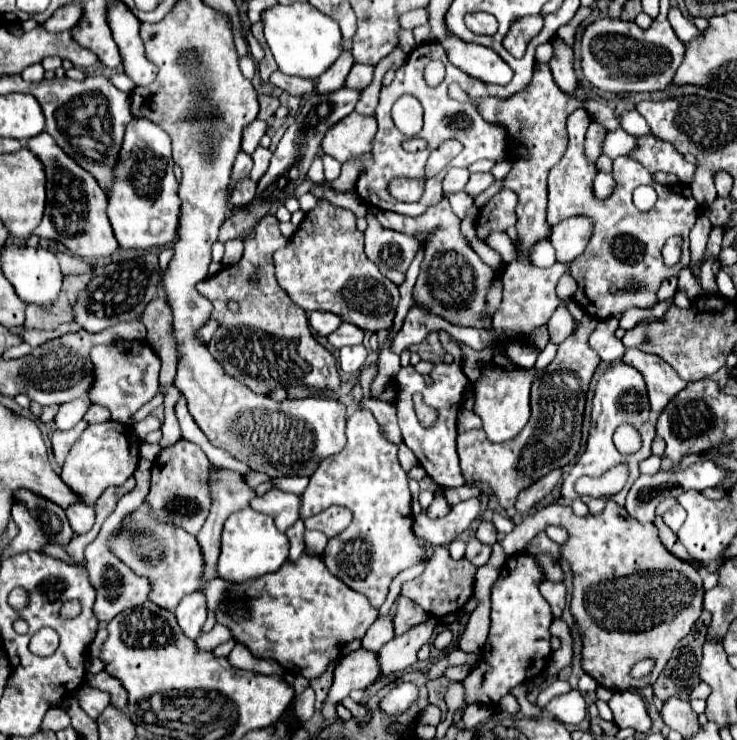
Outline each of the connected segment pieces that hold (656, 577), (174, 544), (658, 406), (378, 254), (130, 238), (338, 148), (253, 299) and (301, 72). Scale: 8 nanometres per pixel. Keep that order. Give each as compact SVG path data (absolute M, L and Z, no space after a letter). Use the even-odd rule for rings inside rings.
M610 501L600 515L586 517L576 517L568 505L552 503L525 517L499 542L505 554L512 556L521 553L533 537L549 525L568 531L560 555L572 569L572 615L584 629L582 667L602 687L612 691L640 689L658 679L676 643L688 635L698 621L704 595L698 569L670 555L660 543L658 529L652 523L642 525L626 515L624 507ZM584 623L588 627L584 627ZM646 657L656 659L654 671L646 679L628 677L632 665Z
M142 505L138 511L132 513L132 517L138 519L138 523L132 523L132 527L126 527L108 539L108 549L120 557L132 571L138 575L146 575L152 581L152 593L150 601L172 611L180 599L196 589L202 587L200 575L204 573L204 555L200 551L200 543L196 543L196 537L188 535L180 527L162 525L156 521L150 521L146 515L146 505Z
M628 349L622 357L624 363L636 367L648 385L648 397L652 405L652 417L656 419L660 411L686 387L688 381L684 381L662 357L650 355L638 349Z
M368 213L366 219L368 219L368 229L364 231L366 257L378 265L384 277L388 277L396 285L402 285L406 279L406 269L410 267L420 243L404 233L380 227L376 215L372 213Z
M134 117L124 135L116 179L108 195L108 219L122 249L166 247L178 237L180 197L172 173L172 145L164 129L144 117Z
M352 113L348 119L336 123L328 129L328 135L322 139L322 149L326 155L346 163L350 159L360 159L366 153L372 153L372 141L378 131L374 115Z
M264 217L248 235L244 235L246 253L238 265L224 267L214 277L208 277L196 285L212 305L212 319L218 321L218 329L206 345L212 357L224 367L226 375L234 375L246 387L260 395L268 395L276 387L320 387L338 389L340 377L334 355L320 345L310 327L306 313L290 301L288 293L278 285L272 269L272 255L276 249L288 243L282 237L278 219ZM258 269L258 283L250 283L250 277ZM228 301L238 303L238 311L228 309Z
M292 3L292 5L274 5L262 13L264 35L272 49L272 55L278 63L278 69L284 75L296 75L304 79L318 79L344 51L342 31L338 23L312 7L310 3Z

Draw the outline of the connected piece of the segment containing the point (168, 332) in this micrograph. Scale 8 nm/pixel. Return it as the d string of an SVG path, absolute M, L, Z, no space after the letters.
M154 297L144 309L144 325L148 329L148 343L160 355L161 370L159 382L161 385L174 384L177 369L178 349L172 327L172 309L166 299Z

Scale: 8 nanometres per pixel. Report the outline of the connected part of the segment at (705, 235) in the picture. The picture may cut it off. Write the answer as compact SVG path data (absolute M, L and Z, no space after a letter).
M701 214L694 224L694 227L691 229L689 235L691 251L690 268L698 265L698 262L702 260L711 230L712 224L705 214Z

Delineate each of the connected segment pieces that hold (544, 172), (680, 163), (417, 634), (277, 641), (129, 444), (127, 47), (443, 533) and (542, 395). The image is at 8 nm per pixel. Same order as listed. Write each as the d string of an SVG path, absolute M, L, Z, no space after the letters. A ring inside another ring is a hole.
M536 65L530 85L524 91L512 95L510 99L488 97L488 99L480 99L478 103L480 103L478 105L480 115L486 121L500 123L508 129L508 137L510 137L510 149L508 149L510 157L508 159L514 163L514 167L508 173L508 177L504 179L504 187L512 189L518 195L518 205L516 205L518 243L516 243L516 249L522 257L530 257L532 247L538 241L550 239L550 235L552 235L552 231L548 229L548 223L546 223L547 178L550 169L562 159L564 151L568 149L566 117L574 109L584 107L584 103L580 103L574 95L566 95L558 89L548 65ZM520 143L530 149L530 159L520 159L514 155L514 145L520 145Z
M652 135L638 138L638 147L632 153L632 158L640 162L650 173L656 171L676 173L684 183L690 183L696 171L696 167L684 161L684 157L671 143L656 140Z
M428 617L424 623L412 627L406 635L398 635L390 643L386 643L378 653L382 675L390 675L394 671L402 671L414 665L418 649L432 639L436 625L438 619Z
M306 553L296 563L286 561L272 575L240 585L220 579L218 589L204 589L204 593L208 609L216 613L216 621L230 627L238 643L246 645L254 655L274 659L288 673L306 679L316 679L332 661L338 663L342 649L362 639L378 617L378 609L368 603L366 595L356 593L334 577L320 557Z
M116 421L88 425L88 429L70 449L60 477L68 487L72 487L84 499L86 505L94 505L96 499L104 493L104 489L108 489L110 485L122 485L128 477L132 477L140 459L138 447L140 439L128 425L124 427L122 423Z
M112 1L107 11L107 19L114 41L120 47L124 59L124 73L134 81L136 87L146 87L156 79L156 65L144 55L144 45L140 39L140 23L136 15L124 7L120 1Z
M466 499L454 505L442 519L428 519L426 513L420 513L414 517L414 533L430 545L450 545L474 519L480 517L480 511L478 499Z
M584 315L578 329L564 343L560 343L556 359L546 369L538 371L532 383L532 417L528 427L524 427L518 437L506 443L488 443L482 429L458 435L458 455L466 483L472 483L474 479L486 481L504 509L512 507L518 493L544 475L570 465L580 451L586 393L592 375L602 361L588 345L588 337L596 329L596 323L596 317Z

